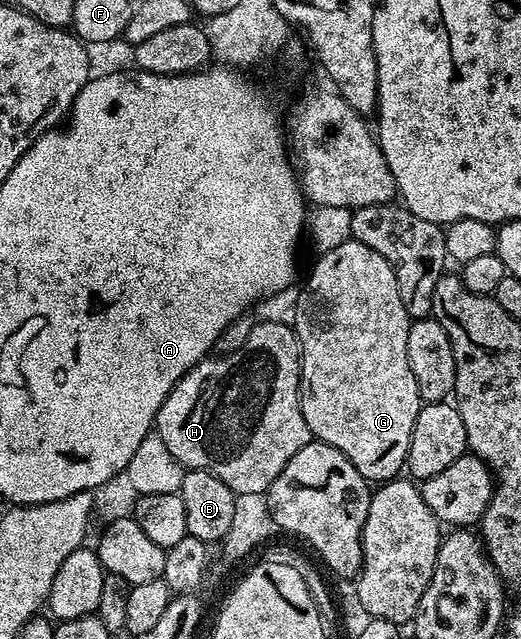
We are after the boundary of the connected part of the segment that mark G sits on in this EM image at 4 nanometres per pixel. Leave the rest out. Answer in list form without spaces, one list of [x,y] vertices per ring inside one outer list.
[[[352,240],[314,260],[315,267],[299,294],[293,321],[301,355],[299,411],[305,416],[305,424],[309,424],[312,435],[337,448],[337,452],[344,454],[368,483],[389,482],[404,469],[413,424],[421,407],[417,380],[413,380],[407,351],[413,319],[405,312],[405,304],[401,304],[393,268],[389,268],[373,248],[365,248],[365,244]]]

